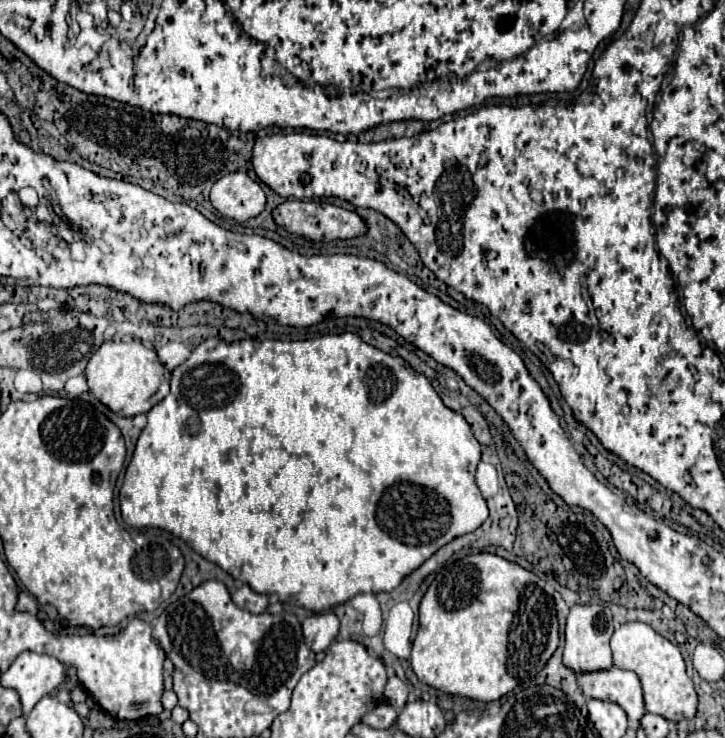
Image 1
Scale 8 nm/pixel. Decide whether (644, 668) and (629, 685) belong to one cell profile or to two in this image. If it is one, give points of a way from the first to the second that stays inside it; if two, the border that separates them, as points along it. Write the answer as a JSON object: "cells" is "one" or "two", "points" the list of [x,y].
{"cells":"two","points":[[613,664],[620,669],[634,671],[638,675],[647,712]]}

